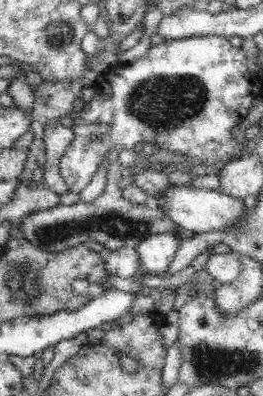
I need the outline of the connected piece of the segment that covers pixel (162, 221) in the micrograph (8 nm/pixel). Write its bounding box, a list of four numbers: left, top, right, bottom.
[17,146,176,252]

